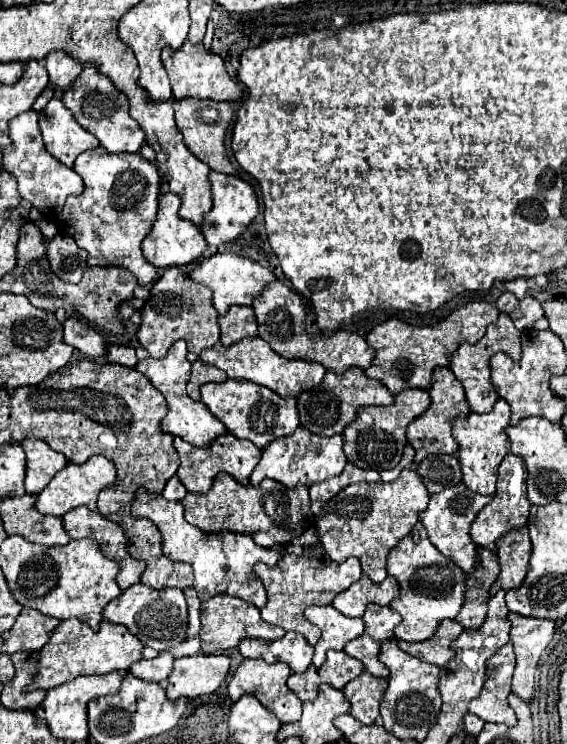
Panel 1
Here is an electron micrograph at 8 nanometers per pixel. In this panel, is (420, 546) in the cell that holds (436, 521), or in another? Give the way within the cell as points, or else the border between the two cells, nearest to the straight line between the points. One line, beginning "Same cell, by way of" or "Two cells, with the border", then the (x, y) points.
Two cells, with the border (419, 525), (426, 529), (429, 541), (466, 574)

